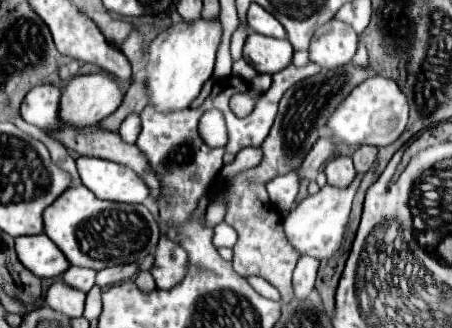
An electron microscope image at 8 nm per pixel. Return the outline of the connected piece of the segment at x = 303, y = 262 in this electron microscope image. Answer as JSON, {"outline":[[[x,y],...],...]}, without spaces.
{"outline":[[[311,256],[299,258],[297,268],[293,272],[293,288],[295,288],[297,298],[305,298],[313,290],[317,268],[319,268],[319,260],[315,260]]]}

